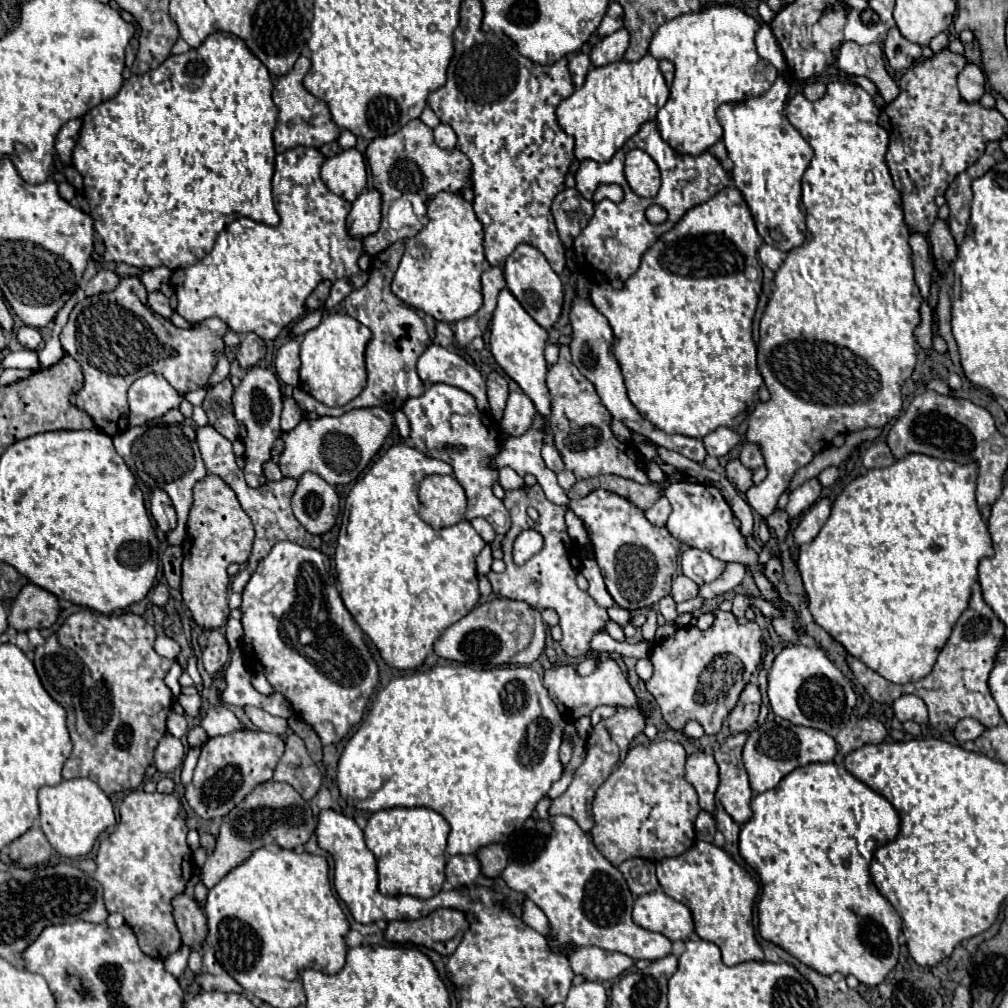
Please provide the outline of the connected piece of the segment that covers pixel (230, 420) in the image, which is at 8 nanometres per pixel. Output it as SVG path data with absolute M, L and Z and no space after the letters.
M222 380L212 388L212 392L206 394L202 408L210 420L210 426L218 430L222 436L226 436L230 442L234 442L238 438L238 422L234 418L230 398L232 398L232 384L230 380Z

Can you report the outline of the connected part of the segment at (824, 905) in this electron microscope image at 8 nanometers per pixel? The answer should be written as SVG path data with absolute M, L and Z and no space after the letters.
M814 762L814 764L800 766L800 768L792 770L788 776L784 776L776 788L758 794L752 800L752 818L746 824L742 824L742 830L740 830L740 854L748 862L748 866L752 866L758 872L760 882L762 882L762 896L758 902L758 930L760 930L762 938L784 948L786 952L796 956L802 964L814 968L816 972L820 972L824 976L832 976L836 972L840 972L844 976L854 974L862 984L878 986L898 962L898 948L900 948L898 936L902 930L902 920L900 920L898 912L892 908L892 904L874 886L874 882L870 878L870 860L880 846L884 846L886 842L896 838L898 830L900 830L900 818L898 818L898 812L894 810L894 806L882 794L874 792L864 782L854 778L844 766L838 766L834 762Z

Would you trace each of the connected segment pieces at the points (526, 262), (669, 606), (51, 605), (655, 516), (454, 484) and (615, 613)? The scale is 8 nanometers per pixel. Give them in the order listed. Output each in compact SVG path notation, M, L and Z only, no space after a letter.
M520 244L504 262L504 276L506 276L506 286L508 290L518 298L518 302L524 306L524 310L542 326L550 328L562 310L564 302L564 292L562 292L562 282L558 274L550 268L548 260L540 250L536 250L530 244Z
M670 596L662 598L662 600L656 604L656 608L658 608L658 612L666 618L666 622L672 622L672 620L676 620L676 618L678 618L678 612L676 612L676 602L674 602Z
M26 584L12 602L8 624L18 632L26 632L30 628L42 630L56 622L58 612L60 606L54 594L48 594L48 590L36 584Z
M662 496L650 510L646 510L646 518L648 518L652 524L656 524L656 526L666 526L666 520L668 520L670 512L672 512L670 502L668 502L668 498Z
M426 476L420 484L420 516L432 528L454 526L464 518L466 494L454 476Z
M614 606L614 608L610 608L610 610L608 610L608 614L610 614L610 618L612 618L618 626L626 626L634 616L644 614L644 612L652 610L652 608L654 608L654 606L644 608L644 610L624 610L624 608L620 608L620 606Z

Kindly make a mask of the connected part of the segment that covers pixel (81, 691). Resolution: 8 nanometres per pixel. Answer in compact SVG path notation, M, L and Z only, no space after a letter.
M88 608L66 618L60 630L46 638L42 646L34 650L34 666L46 688L46 692L56 702L74 704L74 750L64 764L62 776L70 778L90 778L94 780L106 796L136 790L142 784L146 768L152 764L156 744L166 732L166 716L172 710L174 696L164 684L172 660L162 658L154 652L156 630L136 614L106 616Z

